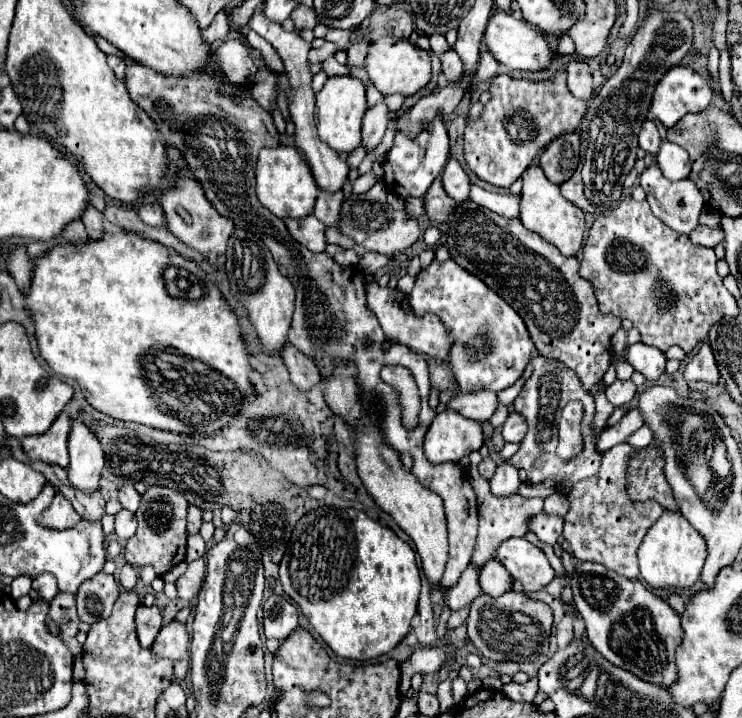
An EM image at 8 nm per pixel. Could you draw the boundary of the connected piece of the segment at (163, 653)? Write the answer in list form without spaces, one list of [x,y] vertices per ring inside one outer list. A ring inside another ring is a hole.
[[[168,622],[162,626],[160,634],[152,644],[152,654],[160,658],[170,658],[174,664],[174,676],[178,680],[186,678],[188,672],[188,628],[182,622]]]

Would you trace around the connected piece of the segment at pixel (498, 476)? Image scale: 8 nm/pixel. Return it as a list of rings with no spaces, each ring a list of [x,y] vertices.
[[[500,462],[496,466],[494,476],[490,478],[490,490],[494,492],[494,496],[512,496],[516,494],[518,486],[520,486],[518,468],[514,468],[508,462]]]

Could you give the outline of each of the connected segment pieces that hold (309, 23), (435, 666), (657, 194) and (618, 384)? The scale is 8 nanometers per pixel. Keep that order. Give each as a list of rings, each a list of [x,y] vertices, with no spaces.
[[[296,8],[296,12],[292,12],[290,16],[296,24],[296,30],[312,30],[316,24],[318,24],[318,18],[316,18],[316,12],[312,12],[312,8]]]
[[[442,646],[442,648],[416,648],[410,658],[406,662],[400,664],[402,668],[402,682],[400,682],[400,690],[406,694],[410,690],[410,678],[420,672],[420,674],[426,674],[426,672],[436,672],[440,670],[442,666],[446,666],[450,660],[454,660],[452,656],[452,650]]]
[[[654,164],[650,168],[646,168],[640,176],[640,186],[646,190],[648,194],[648,204],[652,208],[652,212],[664,220],[664,224],[668,224],[670,228],[674,228],[680,234],[690,234],[694,230],[694,226],[698,226],[698,216],[704,208],[704,198],[698,190],[698,186],[692,180],[682,180],[682,182],[672,182],[668,178],[664,178],[664,174],[660,172],[660,168]]]
[[[614,380],[608,388],[606,388],[606,398],[612,406],[624,406],[628,404],[632,398],[636,396],[636,384],[632,380]]]

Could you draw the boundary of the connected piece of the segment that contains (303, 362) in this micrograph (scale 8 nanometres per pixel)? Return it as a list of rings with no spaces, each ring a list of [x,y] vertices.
[[[286,340],[284,346],[282,346],[282,358],[284,358],[284,364],[286,364],[288,372],[290,372],[292,382],[294,382],[298,388],[308,390],[308,388],[312,388],[312,386],[316,386],[316,384],[322,382],[316,364],[314,364],[308,356],[304,356],[304,352],[300,352],[300,350],[298,350],[294,344],[290,344],[288,340]]]

